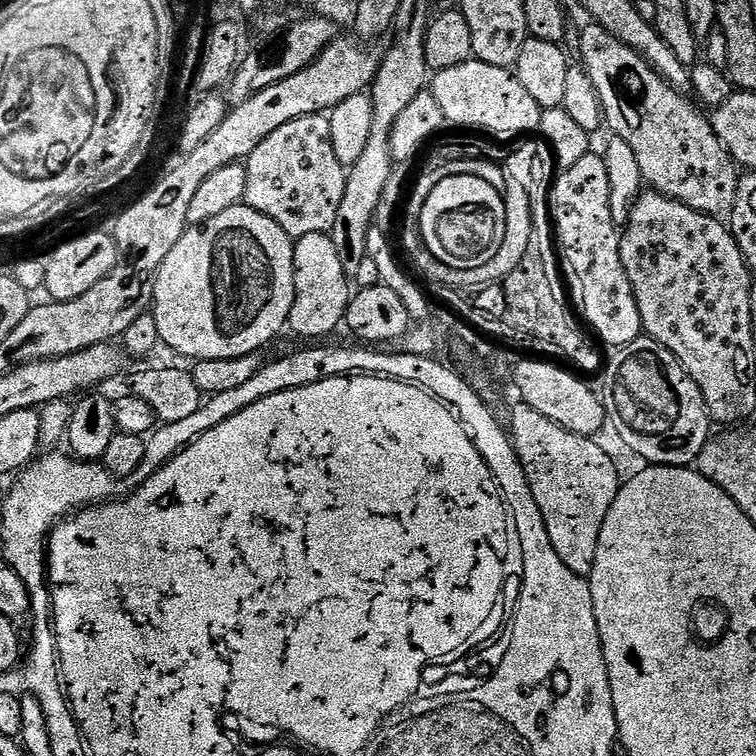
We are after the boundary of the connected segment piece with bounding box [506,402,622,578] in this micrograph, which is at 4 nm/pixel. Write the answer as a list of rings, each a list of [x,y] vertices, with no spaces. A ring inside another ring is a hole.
[[[516,402],[508,420],[506,416],[506,427],[522,462],[522,470],[526,470],[526,482],[530,482],[534,502],[538,502],[538,510],[542,510],[542,522],[546,522],[546,531],[550,533],[550,543],[558,558],[562,558],[563,564],[574,570],[574,574],[585,578],[591,576],[594,554],[598,550],[598,534],[602,534],[602,522],[606,522],[606,514],[610,514],[610,506],[614,506],[614,498],[622,483],[615,462],[595,444],[595,439],[579,436],[550,422],[546,414],[538,414],[538,410],[523,402]]]

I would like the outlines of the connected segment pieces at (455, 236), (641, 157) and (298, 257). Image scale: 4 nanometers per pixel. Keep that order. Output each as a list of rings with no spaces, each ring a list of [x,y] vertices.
[[[480,177],[446,178],[434,187],[418,213],[418,233],[424,247],[454,270],[473,270],[489,262],[506,235],[506,206],[502,192]]]
[[[588,22],[588,25],[581,27],[579,31],[578,55],[584,59],[581,60],[582,67],[590,74],[594,90],[598,90],[607,127],[612,127],[611,131],[615,136],[622,138],[622,142],[627,142],[630,150],[634,150],[641,177],[647,183],[649,180],[652,183],[649,185],[661,195],[692,207],[694,211],[705,216],[720,218],[723,217],[723,212],[724,215],[731,213],[736,204],[740,181],[738,165],[724,148],[724,143],[714,134],[711,119],[691,99],[688,101],[689,97],[685,93],[671,88],[637,52],[618,42],[618,38],[614,38],[614,34],[610,34],[602,25]]]
[[[306,234],[299,237],[294,244],[294,282],[296,283],[296,301],[290,310],[288,328],[300,336],[309,336],[309,341],[316,342],[319,336],[328,336],[336,327],[344,324],[344,316],[348,313],[350,278],[346,270],[342,270],[342,262],[338,259],[338,250],[334,246],[331,235]]]

